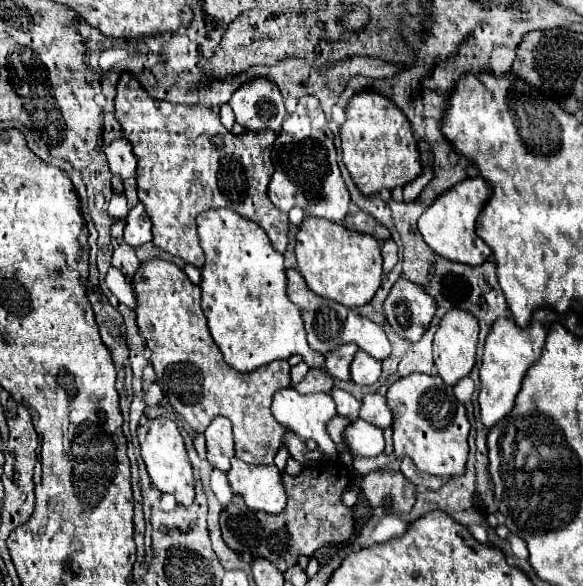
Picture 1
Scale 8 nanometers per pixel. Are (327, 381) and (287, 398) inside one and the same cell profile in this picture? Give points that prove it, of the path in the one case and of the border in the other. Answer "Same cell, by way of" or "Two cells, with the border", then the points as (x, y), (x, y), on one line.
Two cells, with the border (293, 387), (297, 392), (303, 394), (304, 396), (305, 394), (319, 393), (331, 395)

